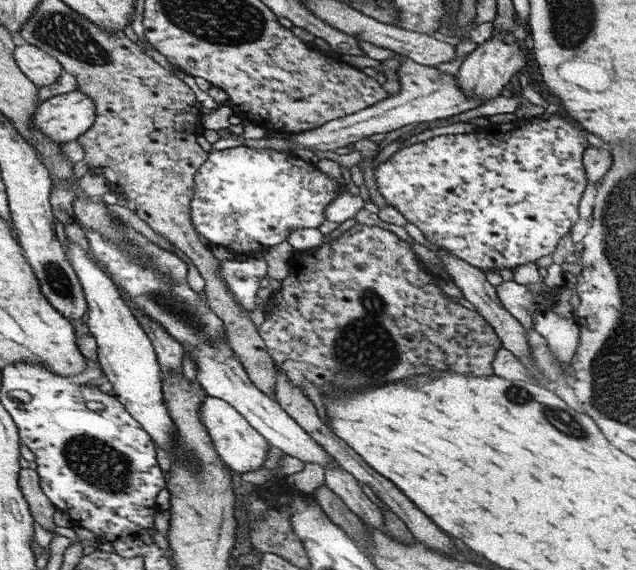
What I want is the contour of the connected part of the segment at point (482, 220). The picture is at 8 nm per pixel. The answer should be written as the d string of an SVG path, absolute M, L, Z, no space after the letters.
M553 114L545 119L537 118L531 119L531 121L518 119L511 123L478 125L475 130L469 133L433 136L427 138L427 140L397 149L386 160L375 166L373 180L375 180L375 190L379 192L386 204L399 212L407 222L418 227L426 240L431 240L431 243L449 250L457 258L461 258L461 260L477 269L487 270L492 269L492 267L497 267L497 269L507 267L507 269L513 270L517 265L527 262L534 263L537 258L547 256L549 252L553 252L559 239L568 235L569 228L578 221L579 198L581 198L586 184L586 174L581 162L581 154L585 148L587 148L585 132L567 115L556 116Z

